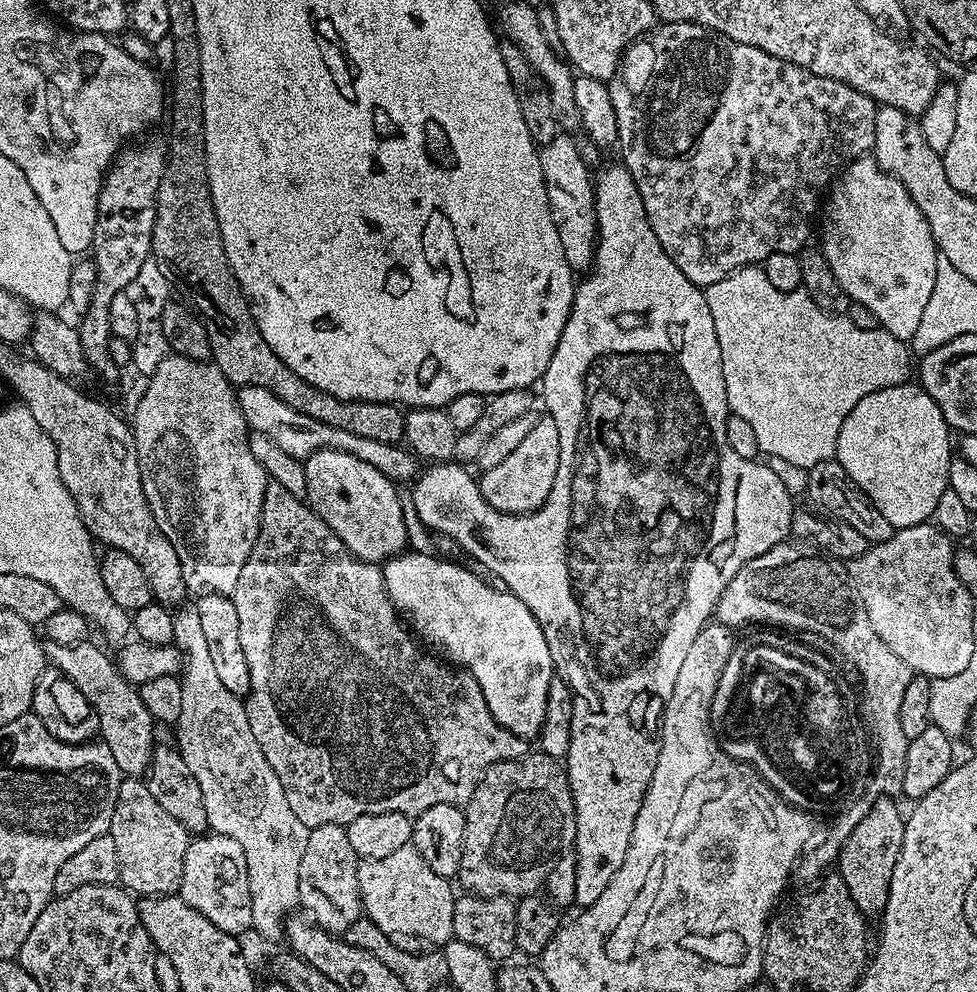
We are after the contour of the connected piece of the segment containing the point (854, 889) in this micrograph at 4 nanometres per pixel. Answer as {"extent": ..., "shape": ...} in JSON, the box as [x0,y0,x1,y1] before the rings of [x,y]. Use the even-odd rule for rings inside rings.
{"extent":[838,798,905,917],"shape":[[[885,798],[874,802],[867,814],[850,830],[849,837],[842,845],[838,857],[838,874],[846,882],[846,890],[850,890],[850,898],[854,898],[854,906],[863,912],[865,917],[879,917],[886,906],[886,898],[890,898],[890,878],[894,878],[894,866],[898,863],[898,854],[902,854],[902,834],[904,833],[905,813],[900,813],[897,801]]]}

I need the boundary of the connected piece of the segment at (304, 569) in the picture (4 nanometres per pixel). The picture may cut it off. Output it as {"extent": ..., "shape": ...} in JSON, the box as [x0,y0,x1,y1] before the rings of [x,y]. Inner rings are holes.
{"extent":[230,482,529,830],"shape":[[[275,482],[266,486],[266,494],[262,498],[260,533],[254,550],[250,550],[250,558],[246,558],[246,566],[242,566],[242,574],[238,574],[238,586],[234,586],[230,595],[234,606],[238,606],[238,634],[242,637],[246,666],[250,666],[250,690],[244,700],[250,730],[254,730],[258,746],[262,746],[266,762],[270,762],[274,774],[278,774],[278,782],[282,782],[282,790],[286,794],[286,802],[290,802],[290,810],[294,810],[295,816],[309,830],[323,824],[346,826],[354,822],[354,818],[362,818],[362,814],[397,812],[414,818],[422,814],[422,810],[430,810],[430,806],[463,806],[474,794],[485,770],[503,760],[516,760],[529,751],[529,741],[506,730],[506,726],[502,726],[494,718],[494,714],[490,714],[490,706],[486,706],[486,698],[482,698],[482,686],[478,686],[470,673],[453,670],[435,655],[424,660],[420,653],[421,645],[402,623],[400,613],[392,605],[392,599],[384,589],[383,571],[377,565],[358,559],[340,541],[338,534],[334,534],[334,530],[330,530],[330,526],[326,526],[326,522],[318,518],[315,510],[309,508],[304,500],[294,498],[294,494],[286,490],[286,486]]]}

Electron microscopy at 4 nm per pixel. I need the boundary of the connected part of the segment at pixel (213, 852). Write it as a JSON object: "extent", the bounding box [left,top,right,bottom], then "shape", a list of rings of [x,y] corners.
{"extent":[178,834,252,937],"shape":[[[200,834],[189,839],[186,862],[182,862],[182,882],[178,893],[202,918],[210,918],[218,930],[239,937],[252,927],[250,882],[246,870],[246,854],[234,838],[219,834]]]}

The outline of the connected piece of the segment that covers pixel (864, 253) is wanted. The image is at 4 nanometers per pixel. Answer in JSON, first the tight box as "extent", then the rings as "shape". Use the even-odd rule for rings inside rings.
{"extent":[822,154,936,341],"shape":[[[865,154],[851,160],[830,185],[826,196],[828,217],[824,220],[824,245],[822,251],[833,271],[837,284],[849,296],[851,303],[867,306],[876,315],[880,327],[894,334],[894,338],[911,341],[914,330],[922,323],[926,302],[934,290],[936,273],[936,243],[930,234],[922,210],[910,198],[906,186],[883,172],[871,155]]]}

